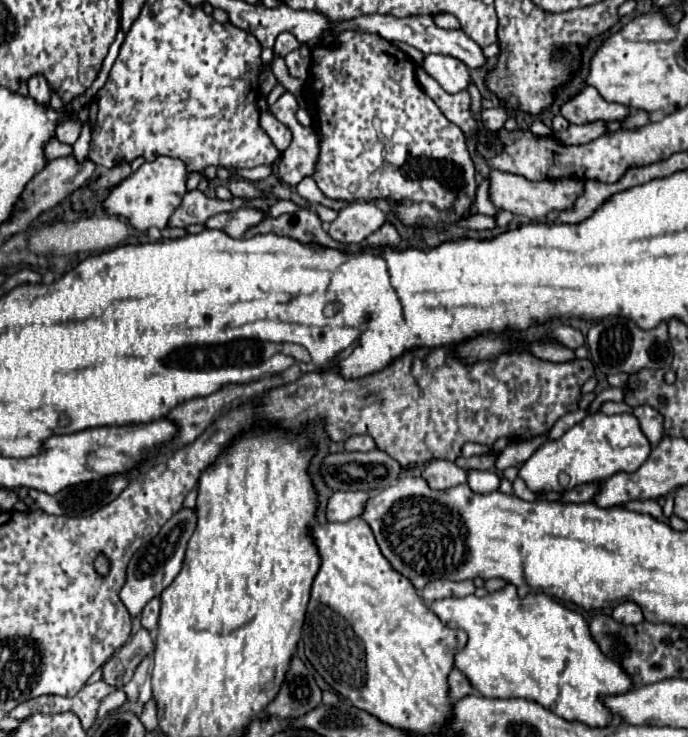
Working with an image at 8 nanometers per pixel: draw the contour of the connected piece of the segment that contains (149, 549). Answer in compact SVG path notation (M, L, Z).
M181 508L171 520L167 520L163 524L163 528L159 530L159 534L143 544L143 548L139 548L135 552L135 556L131 558L129 562L129 568L127 568L127 580L121 588L121 602L125 604L125 608L129 610L129 614L135 618L141 614L141 610L145 608L145 604L153 598L159 598L161 592L173 582L173 578L179 574L181 570L181 564L183 564L183 556L185 556L185 548L187 548L187 542L195 530L195 522L197 522L197 516L195 516L195 510L189 510L189 508Z

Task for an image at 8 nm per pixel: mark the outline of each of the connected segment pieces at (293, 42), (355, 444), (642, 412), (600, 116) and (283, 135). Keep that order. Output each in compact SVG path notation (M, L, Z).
M281 32L279 36L277 36L277 40L275 40L275 52L279 54L279 56L287 56L291 50L295 50L295 48L299 48L301 46L301 42L291 34L291 32Z
M351 436L345 442L347 452L371 452L373 448L375 448L375 442L371 440L371 436Z
M637 406L633 408L633 416L639 420L641 432L647 436L647 440L651 442L651 446L659 444L659 440L663 438L663 416L659 416L657 410L653 410L651 406Z
M587 86L579 96L569 100L567 104L561 106L561 114L571 122L571 124L591 124L591 122L615 122L615 120L625 120L631 116L629 106L621 106L615 102L607 102L597 88Z
M269 110L261 112L261 128L267 132L279 152L283 152L291 144L291 130L283 122L279 122Z

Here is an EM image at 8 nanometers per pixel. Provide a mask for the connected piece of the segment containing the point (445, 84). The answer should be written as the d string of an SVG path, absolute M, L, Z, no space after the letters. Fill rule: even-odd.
M429 54L429 56L423 58L421 66L449 94L457 94L457 92L469 88L469 82L471 82L469 70L461 60L457 60L453 56Z

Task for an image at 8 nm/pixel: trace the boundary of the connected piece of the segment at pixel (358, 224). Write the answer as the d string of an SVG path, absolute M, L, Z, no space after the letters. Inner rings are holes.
M355 202L339 210L337 220L329 226L329 236L347 246L361 244L367 236L385 224L383 210L373 202Z

